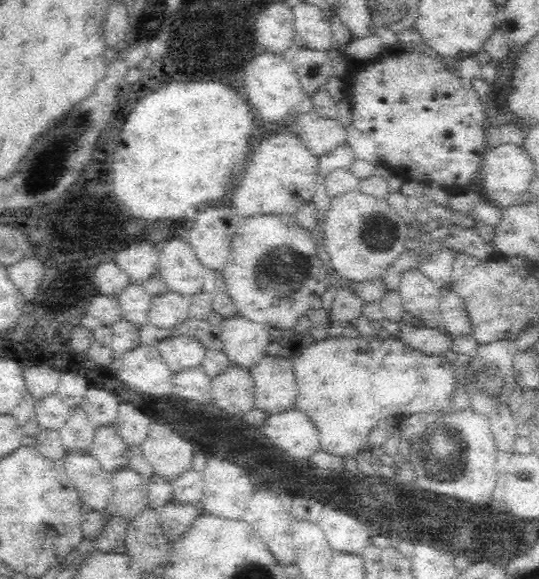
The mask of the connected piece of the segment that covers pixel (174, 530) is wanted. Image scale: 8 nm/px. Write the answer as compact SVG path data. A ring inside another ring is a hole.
M174 499L165 503L157 511L164 535L176 541L178 535L185 535L190 524L198 515L198 507L192 503L180 503Z

